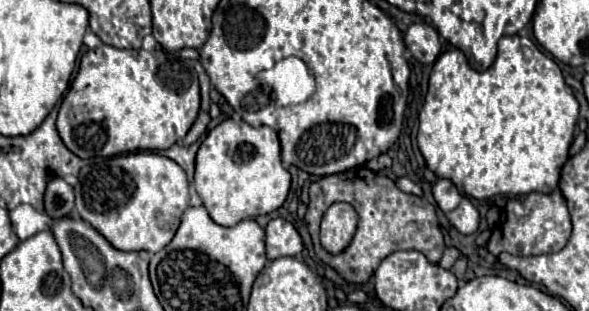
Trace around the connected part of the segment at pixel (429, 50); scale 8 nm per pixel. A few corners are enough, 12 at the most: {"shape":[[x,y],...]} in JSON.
{"shape":[[412,23],[404,43],[414,59],[434,63],[442,49],[438,31]]}

